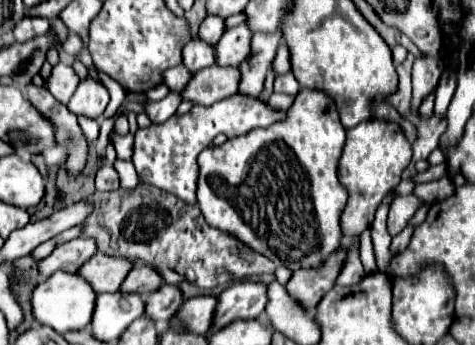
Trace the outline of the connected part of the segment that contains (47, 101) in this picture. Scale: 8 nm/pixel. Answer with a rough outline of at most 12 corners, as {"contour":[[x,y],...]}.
{"contour":[[27,85],[27,99],[55,127],[67,149],[67,175],[79,177],[89,143],[77,117],[47,89]]}

